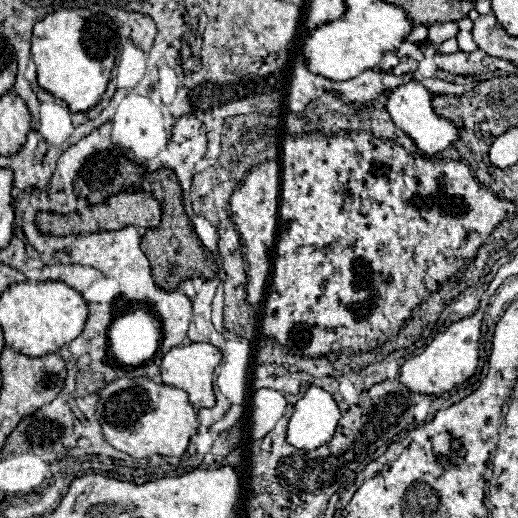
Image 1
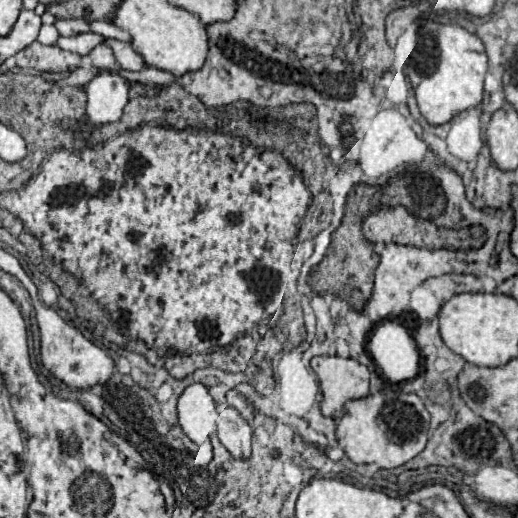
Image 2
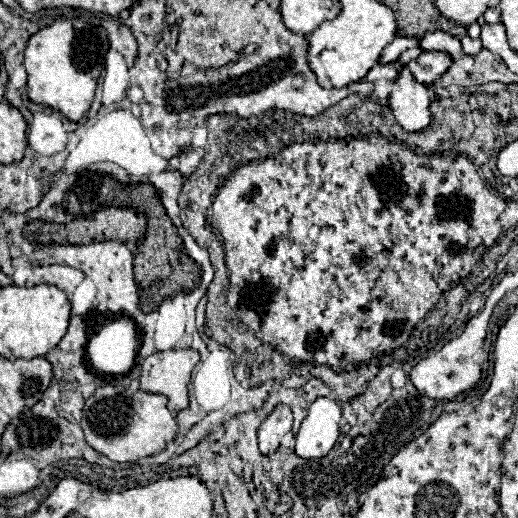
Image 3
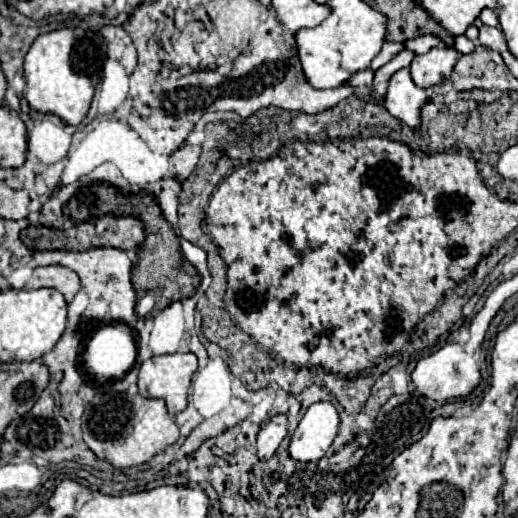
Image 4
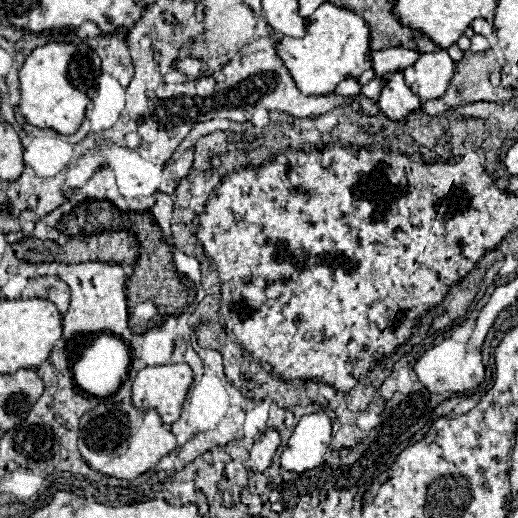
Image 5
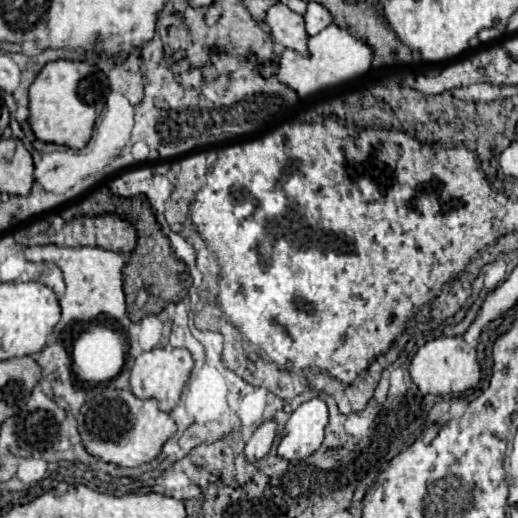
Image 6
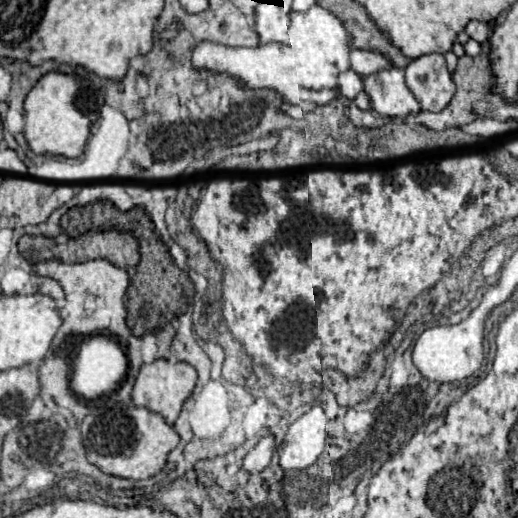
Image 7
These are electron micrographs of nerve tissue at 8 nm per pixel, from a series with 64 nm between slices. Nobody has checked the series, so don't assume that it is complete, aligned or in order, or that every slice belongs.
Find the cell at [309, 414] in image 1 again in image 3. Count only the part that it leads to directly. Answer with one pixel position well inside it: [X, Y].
[320, 430]

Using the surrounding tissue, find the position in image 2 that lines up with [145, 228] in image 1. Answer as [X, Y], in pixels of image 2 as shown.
[376, 236]

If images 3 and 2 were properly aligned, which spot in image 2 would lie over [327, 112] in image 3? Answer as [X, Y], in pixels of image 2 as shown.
[196, 102]

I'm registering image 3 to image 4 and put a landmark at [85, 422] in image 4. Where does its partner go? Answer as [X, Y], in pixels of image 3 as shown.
[85, 422]

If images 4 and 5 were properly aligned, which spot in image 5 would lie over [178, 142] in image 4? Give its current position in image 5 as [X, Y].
[174, 149]

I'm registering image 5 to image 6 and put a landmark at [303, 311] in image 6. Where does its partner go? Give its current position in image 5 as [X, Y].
[303, 329]

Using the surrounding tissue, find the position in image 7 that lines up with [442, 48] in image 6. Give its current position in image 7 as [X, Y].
[435, 40]

